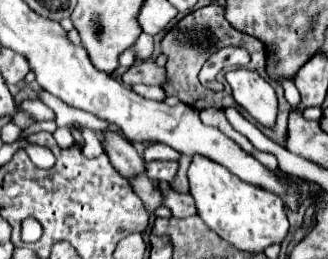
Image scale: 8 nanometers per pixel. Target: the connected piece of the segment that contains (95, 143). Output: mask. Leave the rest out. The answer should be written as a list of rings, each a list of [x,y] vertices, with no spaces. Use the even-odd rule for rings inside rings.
[[[78,123],[71,124],[70,127],[80,129],[81,134],[85,140],[85,145],[82,148],[82,152],[87,158],[95,158],[102,154],[103,147],[99,140],[98,133],[88,128],[84,128]]]

